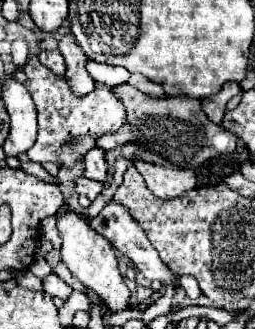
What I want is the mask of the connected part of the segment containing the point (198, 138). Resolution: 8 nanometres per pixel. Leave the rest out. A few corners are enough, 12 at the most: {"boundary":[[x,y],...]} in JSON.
{"boundary":[[115,86],[123,128],[99,136],[133,142],[147,162],[197,168],[237,148],[193,98],[149,98]]}

